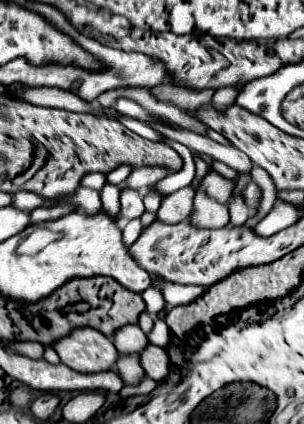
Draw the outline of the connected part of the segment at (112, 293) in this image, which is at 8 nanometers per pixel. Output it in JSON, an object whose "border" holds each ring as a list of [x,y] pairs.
{"border":[[[115,279],[113,283],[97,283],[97,323],[105,315],[105,335],[113,333],[125,325],[139,323],[139,315],[145,311],[145,301],[139,293],[127,291]]]}

